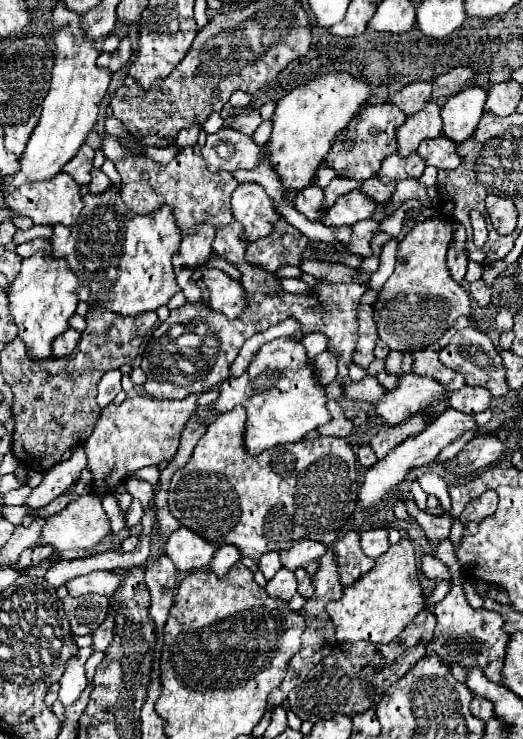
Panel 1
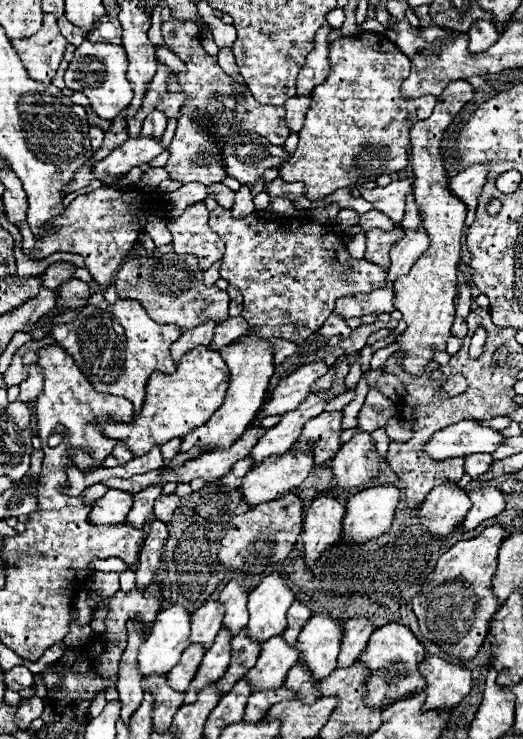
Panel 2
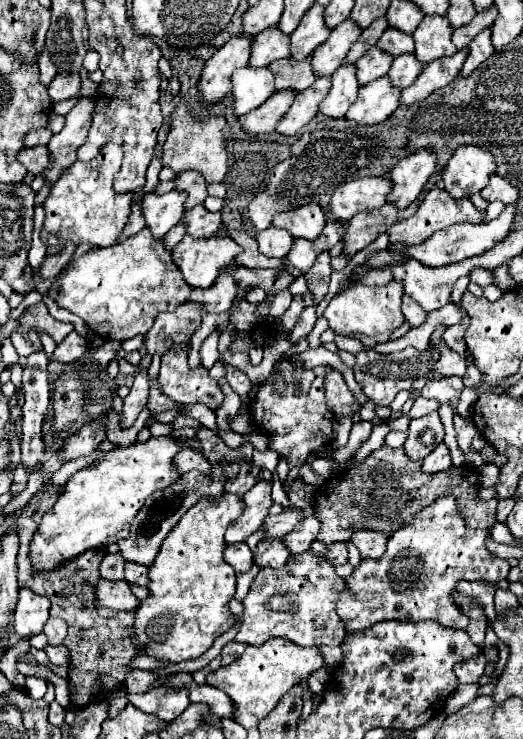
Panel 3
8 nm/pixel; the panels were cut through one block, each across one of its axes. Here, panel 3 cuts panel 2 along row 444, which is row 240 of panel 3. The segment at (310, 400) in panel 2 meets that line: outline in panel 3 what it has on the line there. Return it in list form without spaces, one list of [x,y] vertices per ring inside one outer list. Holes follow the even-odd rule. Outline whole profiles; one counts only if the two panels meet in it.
[[[272,226],[266,228],[264,232],[258,232],[254,240],[258,242],[258,250],[268,258],[284,258],[292,248],[292,236]]]

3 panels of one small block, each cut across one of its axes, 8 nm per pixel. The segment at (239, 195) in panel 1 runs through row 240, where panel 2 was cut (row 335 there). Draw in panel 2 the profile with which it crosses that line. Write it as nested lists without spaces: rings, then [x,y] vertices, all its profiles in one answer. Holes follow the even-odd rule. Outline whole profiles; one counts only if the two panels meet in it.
[[[248,334],[242,340],[222,348],[220,354],[230,370],[230,384],[228,384],[228,390],[224,396],[224,404],[212,414],[212,418],[204,426],[194,428],[192,432],[188,432],[182,438],[178,452],[190,452],[192,448],[200,448],[200,452],[206,454],[212,450],[222,450],[222,448],[234,446],[234,442],[240,440],[242,434],[252,426],[252,420],[264,402],[264,394],[268,390],[268,382],[270,382],[270,378],[274,374],[274,366],[276,366],[272,362],[270,342],[258,340],[254,334]]]

